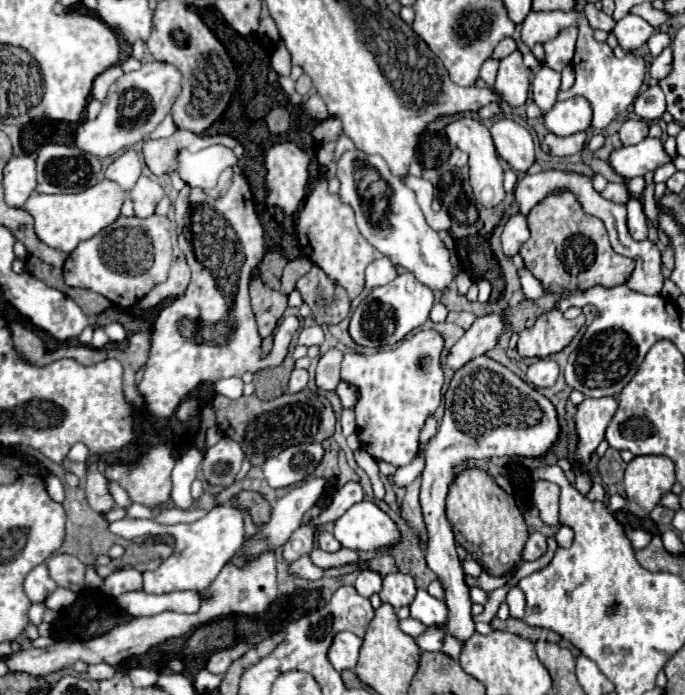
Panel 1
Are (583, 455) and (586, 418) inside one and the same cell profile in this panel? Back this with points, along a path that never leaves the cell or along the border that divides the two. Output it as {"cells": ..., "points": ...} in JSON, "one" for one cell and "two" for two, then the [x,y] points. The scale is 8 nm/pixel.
{"cells":"one","points":[[595,439]]}

